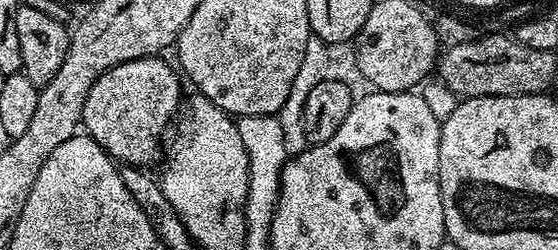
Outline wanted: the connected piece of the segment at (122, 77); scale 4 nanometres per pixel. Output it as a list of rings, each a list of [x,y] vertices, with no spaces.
[[[160,55],[144,56],[108,68],[91,86],[85,99],[81,115],[84,131],[92,140],[99,142],[99,146],[103,146],[108,156],[122,165],[156,165],[163,152],[161,135],[164,134],[169,119],[171,124],[182,107],[182,77],[172,63],[169,65],[161,59],[165,58]]]

